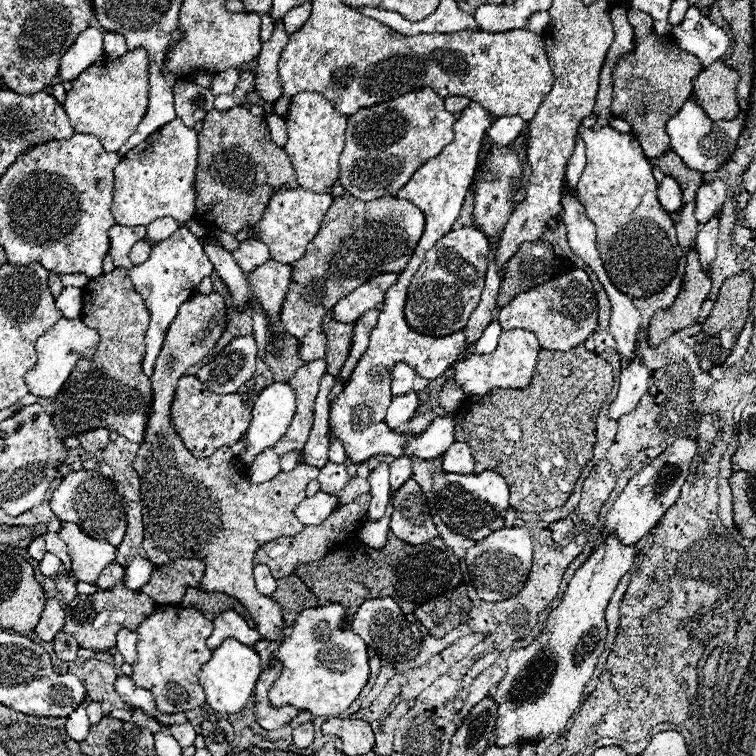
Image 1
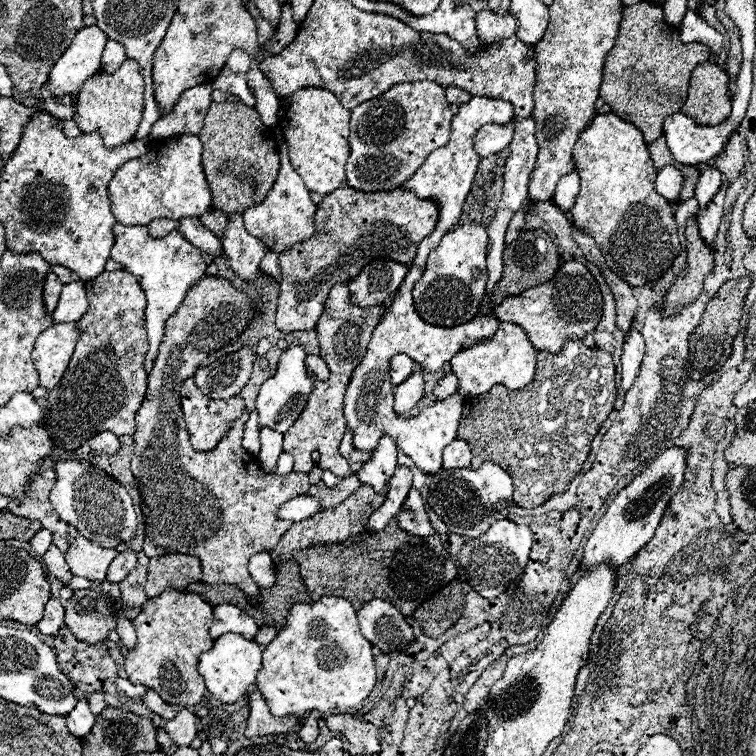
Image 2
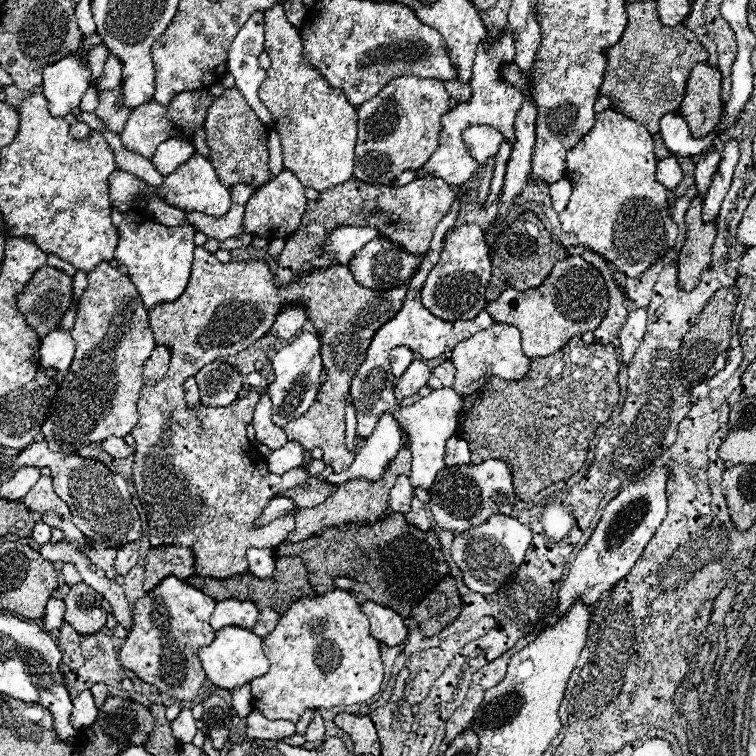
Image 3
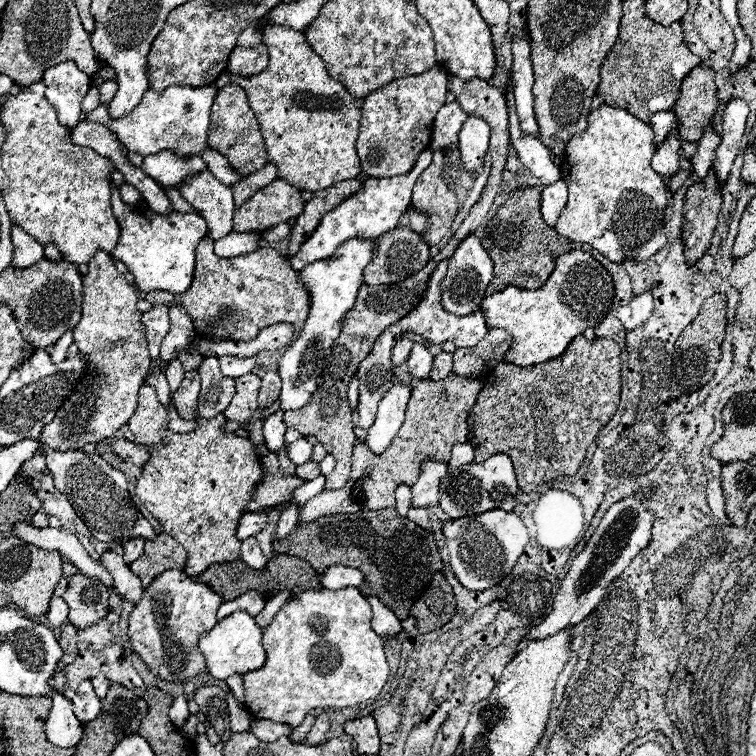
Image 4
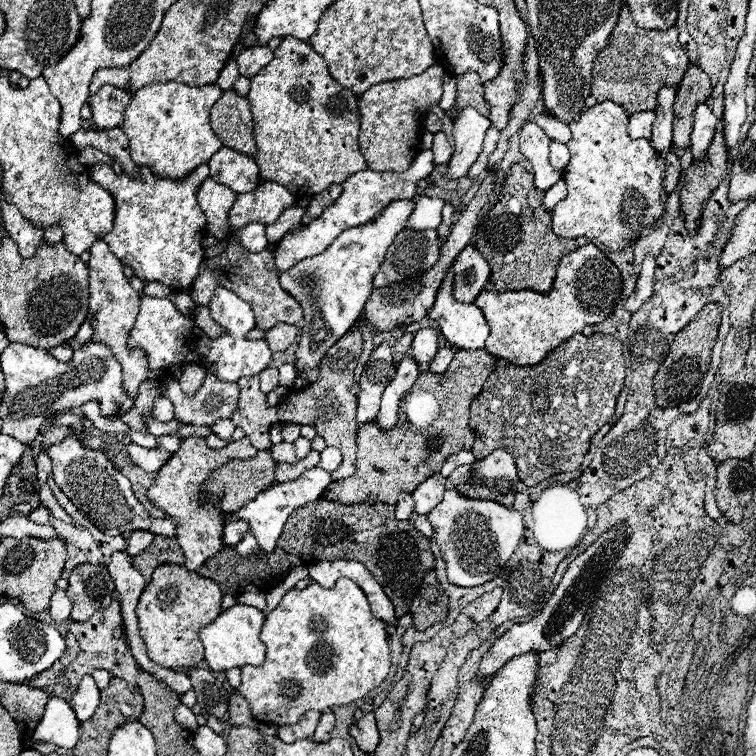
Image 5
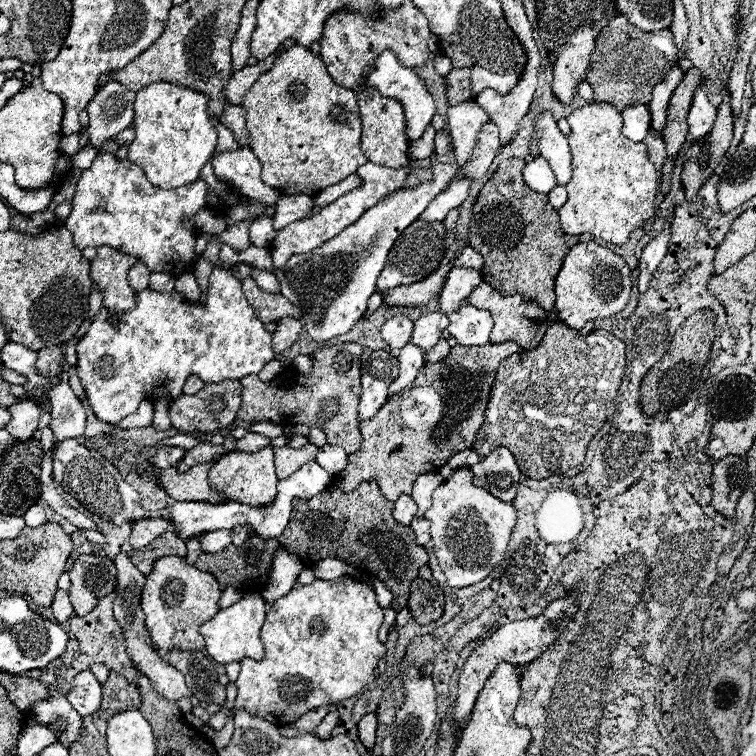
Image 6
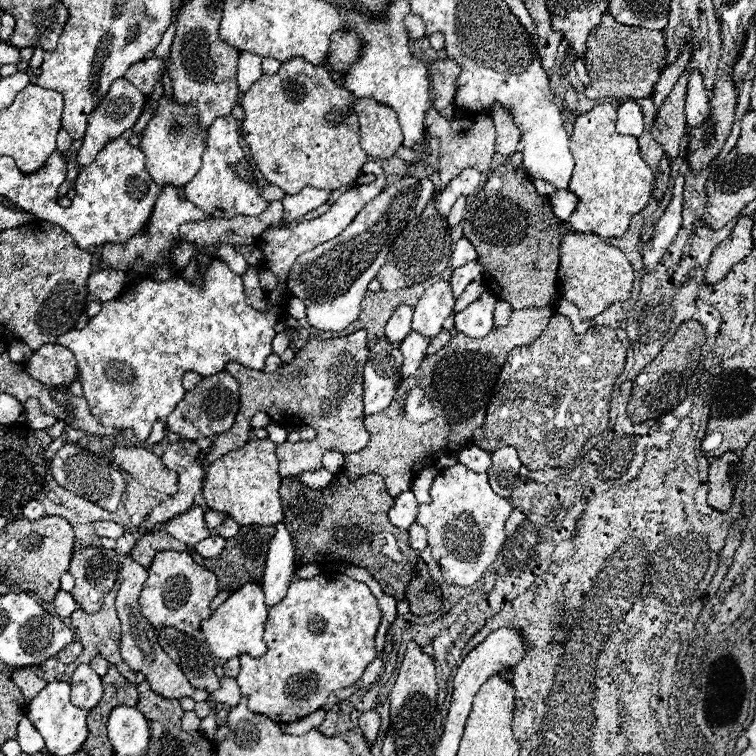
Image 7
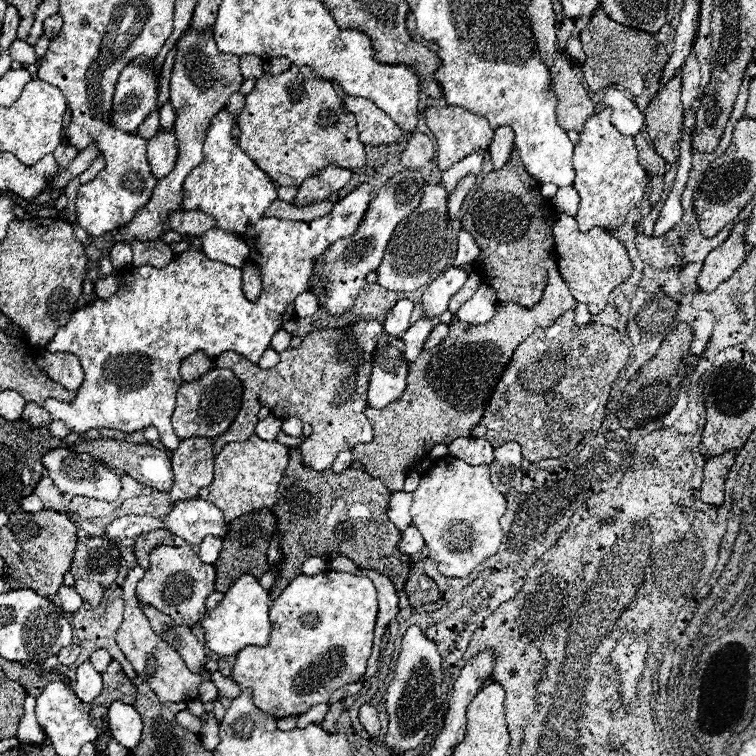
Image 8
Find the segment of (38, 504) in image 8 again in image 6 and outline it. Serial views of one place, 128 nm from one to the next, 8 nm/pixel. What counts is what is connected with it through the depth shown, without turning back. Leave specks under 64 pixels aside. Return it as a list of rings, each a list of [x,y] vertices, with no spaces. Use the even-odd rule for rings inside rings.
[[[36,504],[36,506],[32,506],[32,508],[26,510],[24,520],[26,520],[26,526],[30,526],[30,528],[38,528],[38,526],[46,524],[46,512],[44,512],[42,506]]]

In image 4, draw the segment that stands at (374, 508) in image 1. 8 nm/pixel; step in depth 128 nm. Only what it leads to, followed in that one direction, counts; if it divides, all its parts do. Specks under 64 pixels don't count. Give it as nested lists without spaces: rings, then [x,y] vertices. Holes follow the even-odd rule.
[[[396,382],[388,390],[388,394],[384,394],[384,398],[380,400],[376,420],[372,428],[368,428],[368,434],[364,438],[368,450],[376,452],[376,456],[382,456],[386,452],[386,448],[392,444],[398,430],[402,428],[408,398],[410,398],[410,386]],[[300,438],[292,444],[286,446],[286,456],[296,464],[296,466],[302,466],[310,460],[312,456],[312,444],[306,440],[306,438]]]

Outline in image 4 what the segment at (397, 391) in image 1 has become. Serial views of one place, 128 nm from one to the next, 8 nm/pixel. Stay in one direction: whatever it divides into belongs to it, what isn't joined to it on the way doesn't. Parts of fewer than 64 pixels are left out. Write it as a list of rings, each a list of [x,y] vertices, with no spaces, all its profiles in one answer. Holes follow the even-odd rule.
[[[398,340],[392,348],[392,364],[394,366],[404,364],[410,356],[410,348],[412,348],[412,340]]]

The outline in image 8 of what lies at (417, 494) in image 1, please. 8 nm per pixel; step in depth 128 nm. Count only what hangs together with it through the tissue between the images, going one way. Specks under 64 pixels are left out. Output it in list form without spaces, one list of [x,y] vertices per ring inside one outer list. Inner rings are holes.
[[[410,526],[402,532],[402,540],[400,540],[400,552],[406,552],[406,554],[418,554],[422,548],[424,548],[424,538],[422,534]]]

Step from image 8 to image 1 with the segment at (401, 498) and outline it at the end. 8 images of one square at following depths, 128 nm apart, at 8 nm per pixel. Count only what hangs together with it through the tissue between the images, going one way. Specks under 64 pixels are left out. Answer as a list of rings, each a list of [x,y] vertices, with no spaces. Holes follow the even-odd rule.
[[[406,454],[398,456],[398,460],[394,460],[390,464],[390,486],[392,486],[392,492],[396,492],[404,484],[404,480],[410,478],[410,474],[412,474],[410,456],[406,456]],[[388,506],[386,514],[376,520],[376,522],[368,522],[364,526],[360,526],[358,530],[358,538],[366,544],[366,546],[372,546],[372,548],[382,548],[388,540],[388,524],[390,524],[390,518],[388,514],[392,512],[392,506]]]

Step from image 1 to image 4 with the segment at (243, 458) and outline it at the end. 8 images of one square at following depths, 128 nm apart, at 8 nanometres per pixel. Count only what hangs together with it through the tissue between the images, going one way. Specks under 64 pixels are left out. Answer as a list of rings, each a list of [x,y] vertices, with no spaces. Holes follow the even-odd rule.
[[[350,240],[344,246],[340,246],[332,258],[318,260],[300,270],[300,276],[308,286],[312,302],[310,302],[310,314],[302,330],[298,332],[298,338],[294,340],[294,344],[288,346],[288,350],[282,354],[278,362],[278,376],[282,380],[278,404],[284,412],[304,408],[304,404],[308,404],[312,394],[316,392],[326,350],[340,336],[340,326],[342,326],[340,322],[356,302],[358,288],[364,284],[362,280],[364,266],[372,260],[372,248],[374,248],[374,240]]]

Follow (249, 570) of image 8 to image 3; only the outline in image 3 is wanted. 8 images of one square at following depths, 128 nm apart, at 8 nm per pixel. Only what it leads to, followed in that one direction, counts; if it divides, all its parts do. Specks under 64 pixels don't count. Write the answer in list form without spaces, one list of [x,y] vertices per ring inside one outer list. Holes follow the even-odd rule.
[[[278,556],[276,558],[276,570],[272,578],[260,580],[256,576],[252,576],[250,572],[244,576],[234,576],[234,578],[226,578],[226,580],[216,580],[216,578],[208,578],[208,576],[190,576],[186,578],[186,584],[192,584],[196,590],[204,592],[206,596],[214,598],[216,602],[220,600],[250,600],[256,604],[256,608],[262,612],[266,608],[276,610],[280,616],[284,616],[284,612],[300,598],[304,596],[314,596],[314,590],[308,582],[308,572],[304,568],[302,558],[298,556]]]

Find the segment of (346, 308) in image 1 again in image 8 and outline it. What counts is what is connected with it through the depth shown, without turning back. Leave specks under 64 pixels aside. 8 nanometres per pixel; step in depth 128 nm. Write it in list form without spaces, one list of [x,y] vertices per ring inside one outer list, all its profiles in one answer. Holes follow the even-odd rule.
[[[424,186],[424,198],[420,202],[420,206],[396,226],[396,232],[392,236],[392,240],[388,242],[386,254],[382,264],[378,266],[376,274],[378,274],[378,284],[384,286],[386,290],[400,290],[400,292],[414,292],[420,286],[430,284],[444,268],[448,268],[452,264],[452,256],[456,254],[456,234],[452,232],[450,226],[450,218],[446,212],[446,198],[444,198],[444,186]]]

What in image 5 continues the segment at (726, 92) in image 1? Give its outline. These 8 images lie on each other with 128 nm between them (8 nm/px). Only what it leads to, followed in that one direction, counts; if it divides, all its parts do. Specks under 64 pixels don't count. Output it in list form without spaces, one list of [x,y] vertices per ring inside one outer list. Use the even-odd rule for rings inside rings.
[[[692,66],[684,74],[678,90],[676,90],[676,102],[674,102],[674,146],[688,148],[690,146],[690,132],[694,126],[694,110],[698,104],[706,102],[712,92],[712,84],[708,74]]]

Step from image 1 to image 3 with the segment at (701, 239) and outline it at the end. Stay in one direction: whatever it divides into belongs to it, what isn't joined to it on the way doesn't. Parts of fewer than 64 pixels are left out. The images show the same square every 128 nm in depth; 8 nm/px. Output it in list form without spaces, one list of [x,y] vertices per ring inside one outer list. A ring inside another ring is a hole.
[[[728,140],[724,146],[724,152],[722,152],[722,160],[720,160],[716,178],[712,180],[712,184],[704,196],[704,204],[702,204],[704,222],[716,222],[716,218],[720,214],[722,200],[732,184],[732,174],[734,174],[734,168],[738,164],[738,156],[740,154],[738,154],[736,140]]]

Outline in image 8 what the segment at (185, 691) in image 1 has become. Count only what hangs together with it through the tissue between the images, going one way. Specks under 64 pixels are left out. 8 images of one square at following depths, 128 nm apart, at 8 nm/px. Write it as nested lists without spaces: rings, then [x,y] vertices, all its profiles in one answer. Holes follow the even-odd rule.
[[[156,546],[150,552],[150,568],[136,586],[136,596],[140,602],[160,608],[176,620],[176,624],[188,624],[192,628],[206,616],[206,598],[214,592],[216,572],[210,564],[202,564],[194,550],[178,546]]]

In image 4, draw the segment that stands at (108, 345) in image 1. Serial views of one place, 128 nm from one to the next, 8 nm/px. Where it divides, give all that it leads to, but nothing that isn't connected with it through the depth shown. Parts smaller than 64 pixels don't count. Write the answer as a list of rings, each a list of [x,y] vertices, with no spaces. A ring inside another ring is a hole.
[[[96,252],[94,260],[88,264],[88,274],[84,276],[84,300],[80,322],[74,328],[74,342],[80,356],[88,360],[88,374],[82,376],[80,388],[88,392],[72,392],[58,408],[54,420],[42,428],[42,442],[52,450],[84,448],[86,444],[96,444],[104,438],[112,438],[128,420],[134,416],[138,402],[130,398],[130,350],[134,354],[134,376],[146,378],[150,368],[150,354],[146,348],[146,328],[142,324],[142,314],[136,308],[140,290],[128,284],[124,274],[114,266],[114,258],[106,252]]]

